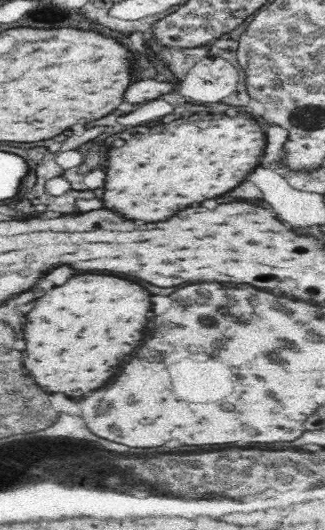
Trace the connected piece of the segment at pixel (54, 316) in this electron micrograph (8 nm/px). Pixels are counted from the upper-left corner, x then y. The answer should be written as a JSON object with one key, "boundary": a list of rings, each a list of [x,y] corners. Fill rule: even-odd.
{"boundary":[[[113,275],[71,277],[65,285],[51,289],[45,297],[35,301],[27,315],[27,325],[23,327],[29,357],[69,359],[25,359],[25,369],[45,391],[81,399],[85,393],[101,389],[129,361],[133,349],[143,339],[149,311],[151,295],[135,281]]]}

